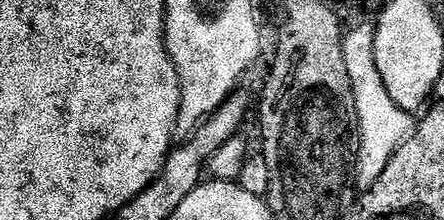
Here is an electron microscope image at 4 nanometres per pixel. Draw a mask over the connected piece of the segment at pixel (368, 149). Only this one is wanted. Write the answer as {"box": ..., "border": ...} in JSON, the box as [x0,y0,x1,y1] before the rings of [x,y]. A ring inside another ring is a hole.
{"box":[343,23,413,188],"border":[[[359,23],[352,31],[350,28],[343,37],[345,65],[349,69],[349,81],[353,85],[359,118],[361,183],[364,188],[371,187],[373,181],[377,181],[377,177],[385,173],[385,165],[389,165],[395,150],[406,141],[413,130],[412,112],[399,108],[382,83],[382,75],[378,72],[377,61],[374,60],[374,39],[375,27],[371,23]]]}

